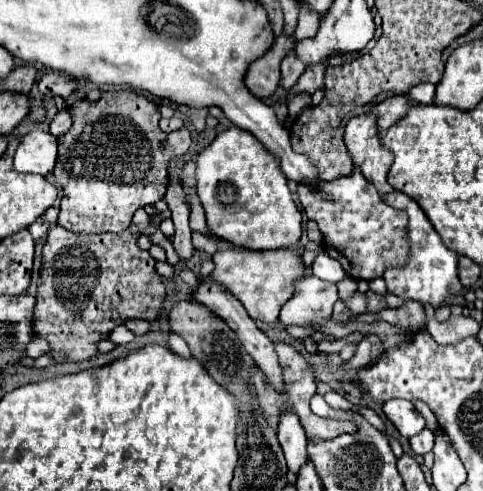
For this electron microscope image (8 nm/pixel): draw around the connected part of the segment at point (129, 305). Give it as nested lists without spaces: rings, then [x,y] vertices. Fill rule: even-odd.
[[[59,225],[51,227],[47,241],[43,245],[43,267],[37,289],[35,307],[35,333],[51,343],[51,353],[57,363],[63,361],[83,361],[97,355],[95,343],[107,339],[107,333],[121,325],[125,319],[157,319],[161,303],[165,299],[165,285],[155,273],[155,259],[149,251],[137,245],[139,235],[131,229],[121,233],[73,233]]]

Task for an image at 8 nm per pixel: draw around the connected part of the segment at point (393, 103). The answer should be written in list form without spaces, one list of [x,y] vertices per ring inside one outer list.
[[[399,95],[399,97],[391,97],[391,99],[385,99],[381,103],[377,103],[373,107],[373,113],[377,115],[377,131],[383,133],[387,131],[391,125],[395,125],[405,113],[407,113],[407,107],[409,107],[411,99]]]

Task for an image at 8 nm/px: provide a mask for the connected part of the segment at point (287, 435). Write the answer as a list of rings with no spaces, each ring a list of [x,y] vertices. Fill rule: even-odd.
[[[285,409],[281,413],[277,435],[279,435],[281,449],[285,453],[285,459],[287,459],[287,467],[291,473],[297,475],[299,469],[303,467],[303,463],[309,461],[309,455],[307,455],[305,431],[303,431],[297,415],[291,409]]]

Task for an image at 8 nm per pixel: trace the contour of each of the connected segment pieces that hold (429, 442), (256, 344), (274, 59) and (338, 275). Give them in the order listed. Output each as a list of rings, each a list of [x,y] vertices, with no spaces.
[[[423,429],[419,435],[411,437],[409,443],[411,443],[411,449],[415,455],[425,455],[433,449],[433,441],[435,441],[435,435],[429,431],[429,429]]]
[[[203,279],[203,281],[199,283],[199,289],[197,289],[195,293],[191,293],[191,299],[195,299],[195,301],[207,305],[215,315],[223,317],[223,319],[227,321],[227,325],[237,333],[237,337],[239,337],[239,341],[243,343],[245,351],[255,359],[255,363],[259,363],[259,369],[267,375],[267,381],[269,381],[273,387],[281,387],[281,385],[283,385],[281,367],[279,367],[279,363],[277,363],[277,355],[275,355],[275,349],[273,349],[273,341],[271,341],[261,329],[257,329],[255,321],[247,315],[245,307],[241,307],[241,303],[239,303],[227,289],[223,289],[219,283],[215,283],[215,281],[211,281],[211,279]]]
[[[283,29],[283,33],[275,39],[273,47],[263,57],[249,65],[245,73],[245,85],[255,97],[269,97],[275,93],[279,85],[279,63],[289,51],[293,51],[293,47],[295,47],[293,35],[289,35]]]
[[[323,249],[317,253],[317,257],[313,259],[311,263],[311,271],[313,275],[317,275],[319,279],[325,279],[325,281],[331,281],[331,283],[337,283],[345,277],[345,271],[341,267],[339,261],[331,259]]]

